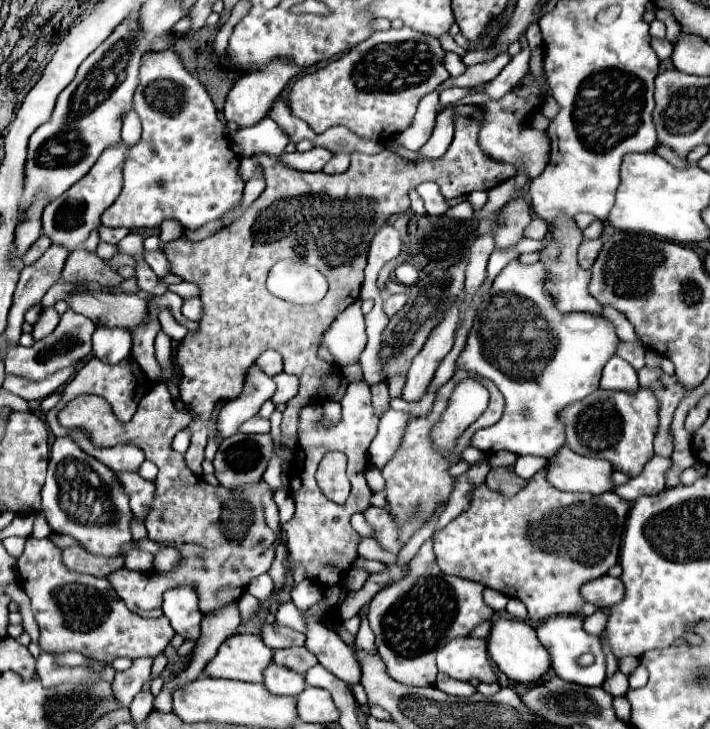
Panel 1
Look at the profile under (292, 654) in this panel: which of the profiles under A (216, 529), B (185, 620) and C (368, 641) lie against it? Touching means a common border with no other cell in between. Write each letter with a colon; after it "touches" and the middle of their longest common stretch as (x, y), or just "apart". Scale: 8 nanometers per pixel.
A: apart
B: apart
C: apart

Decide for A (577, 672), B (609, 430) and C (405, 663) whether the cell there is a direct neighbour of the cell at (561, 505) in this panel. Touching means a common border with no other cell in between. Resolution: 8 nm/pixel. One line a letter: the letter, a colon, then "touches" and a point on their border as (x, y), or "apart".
A: touches (559, 614)
B: apart
C: touches (449, 573)

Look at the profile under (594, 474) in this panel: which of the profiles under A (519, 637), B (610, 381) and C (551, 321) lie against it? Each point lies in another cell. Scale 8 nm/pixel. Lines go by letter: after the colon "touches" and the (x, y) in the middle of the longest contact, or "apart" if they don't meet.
A: apart
B: apart
C: touches (556, 452)

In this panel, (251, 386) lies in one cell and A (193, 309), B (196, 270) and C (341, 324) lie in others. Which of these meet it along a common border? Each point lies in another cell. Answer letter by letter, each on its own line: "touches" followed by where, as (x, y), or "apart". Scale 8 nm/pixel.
A: apart
B: touches (242, 384)
C: apart

